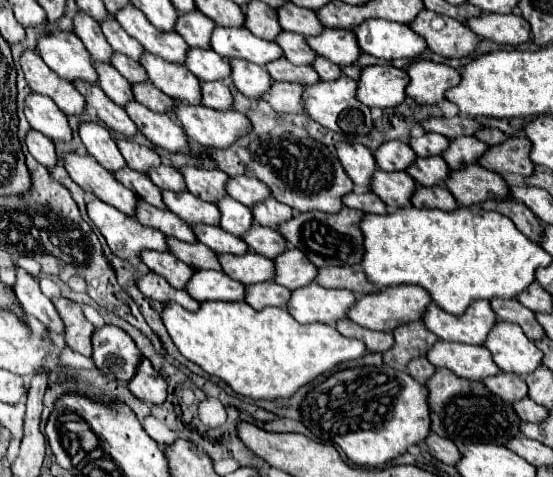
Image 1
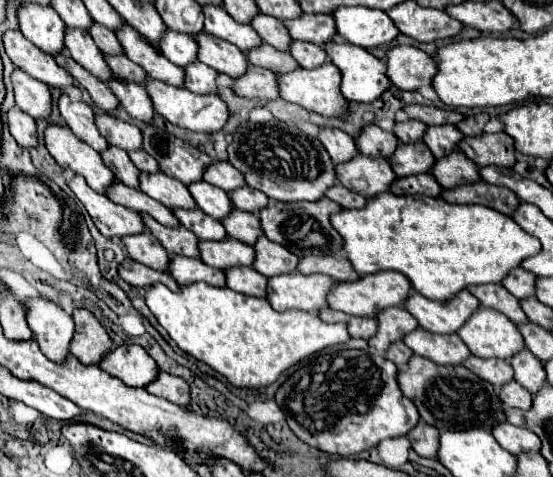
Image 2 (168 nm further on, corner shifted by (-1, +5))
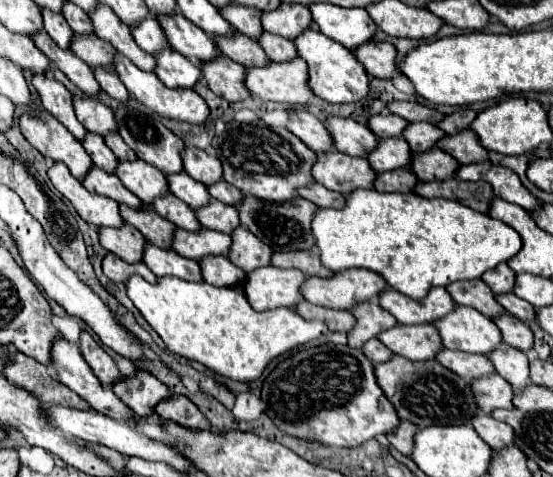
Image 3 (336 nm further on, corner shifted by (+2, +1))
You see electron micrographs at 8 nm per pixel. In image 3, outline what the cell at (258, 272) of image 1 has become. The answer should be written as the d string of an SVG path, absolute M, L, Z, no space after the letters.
M176 229L172 247L174 251L178 251L178 255L200 261L206 255L228 255L230 243L232 243L232 237L218 231L202 229L200 233L190 233L184 229Z

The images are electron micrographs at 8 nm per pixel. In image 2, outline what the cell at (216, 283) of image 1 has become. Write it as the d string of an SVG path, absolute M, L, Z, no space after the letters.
M171 255L169 259L169 275L179 283L179 285L191 285L197 281L205 281L209 285L225 287L223 271L209 267L201 263L201 259L189 259L183 255Z

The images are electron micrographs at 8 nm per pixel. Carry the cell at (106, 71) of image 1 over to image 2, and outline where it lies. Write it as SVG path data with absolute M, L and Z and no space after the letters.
M67 27L65 29L65 49L79 65L83 65L87 71L91 71L97 79L107 81L113 77L109 67L105 67L103 53L97 49L97 45L93 43L93 39L87 31Z

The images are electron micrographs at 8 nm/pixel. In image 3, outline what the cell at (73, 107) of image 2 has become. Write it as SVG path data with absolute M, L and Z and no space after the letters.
M34 75L32 85L40 93L42 105L78 139L82 141L86 137L86 127L76 119L74 105L72 105L72 93L58 83L56 79L50 79L46 75Z

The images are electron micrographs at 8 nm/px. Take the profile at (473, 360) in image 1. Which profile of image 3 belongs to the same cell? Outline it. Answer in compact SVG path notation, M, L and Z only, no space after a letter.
M396 325L382 331L378 339L396 355L410 361L430 361L444 349L442 337L434 325Z

